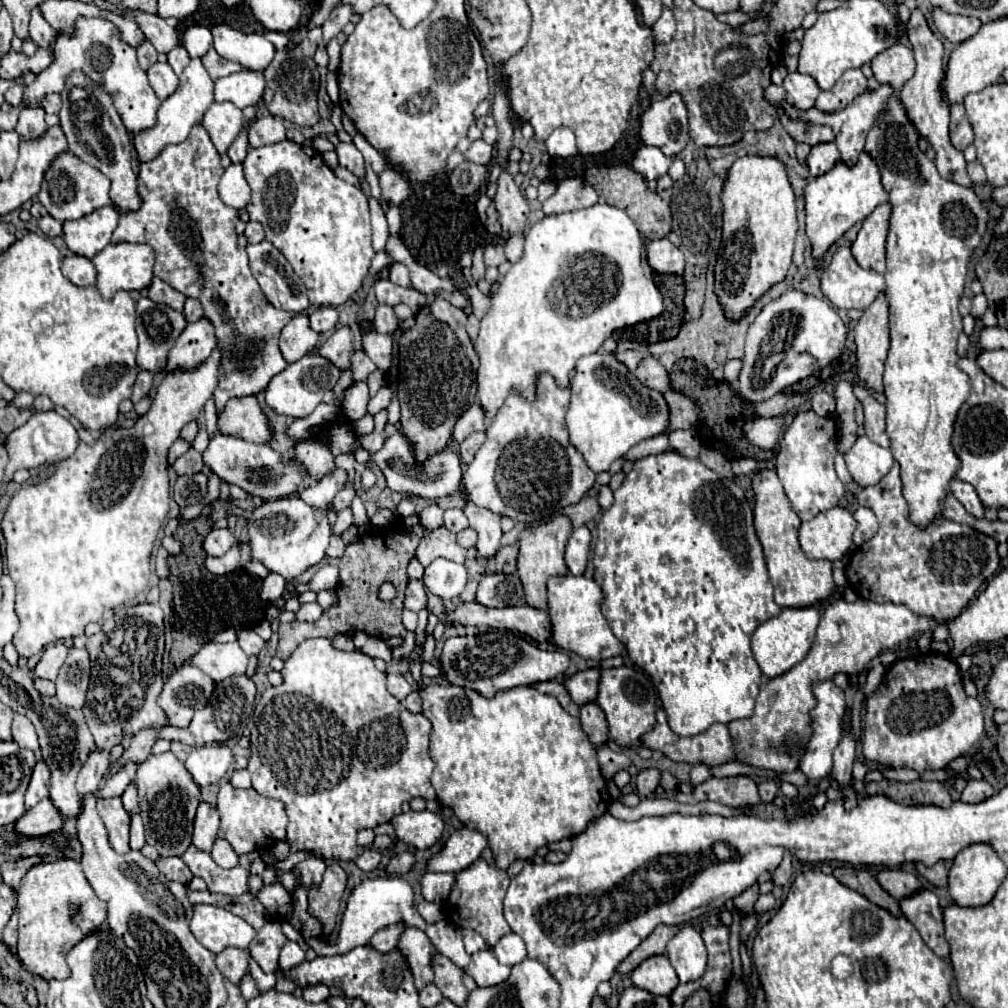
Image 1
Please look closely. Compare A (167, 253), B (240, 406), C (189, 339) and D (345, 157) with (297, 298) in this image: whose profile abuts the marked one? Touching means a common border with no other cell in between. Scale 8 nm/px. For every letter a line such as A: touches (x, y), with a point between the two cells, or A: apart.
A: touches (261, 288)
B: apart
C: apart
D: apart

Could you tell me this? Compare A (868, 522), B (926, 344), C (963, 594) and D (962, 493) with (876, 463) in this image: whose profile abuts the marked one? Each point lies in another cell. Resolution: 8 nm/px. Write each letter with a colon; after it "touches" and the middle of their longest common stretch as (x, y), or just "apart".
A: apart
B: touches (892, 454)
C: touches (879, 479)
D: apart

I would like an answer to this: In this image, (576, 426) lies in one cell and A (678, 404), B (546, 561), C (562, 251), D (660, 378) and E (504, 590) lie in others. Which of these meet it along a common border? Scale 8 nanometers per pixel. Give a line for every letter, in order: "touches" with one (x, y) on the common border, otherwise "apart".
A: touches (669, 411)
B: apart
C: touches (578, 360)
D: touches (645, 384)
E: apart

